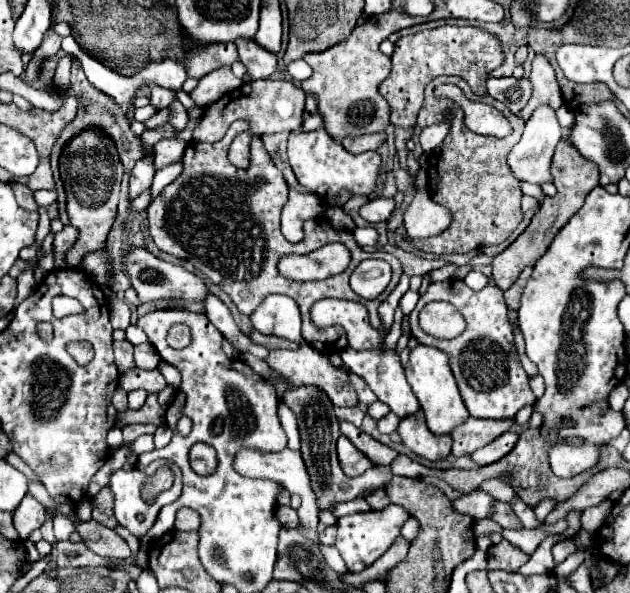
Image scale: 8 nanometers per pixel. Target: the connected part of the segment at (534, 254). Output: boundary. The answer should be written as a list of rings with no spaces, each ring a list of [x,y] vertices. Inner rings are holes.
[[[562,137],[562,141],[556,147],[554,159],[552,159],[552,177],[554,177],[554,185],[558,189],[558,193],[554,197],[548,197],[540,203],[538,211],[534,213],[530,225],[526,227],[526,231],[508,247],[504,249],[500,255],[494,257],[492,261],[492,281],[502,289],[510,289],[518,275],[522,273],[524,267],[534,267],[536,261],[548,251],[552,239],[556,237],[556,233],[568,223],[568,219],[584,205],[586,195],[600,185],[598,181],[598,167],[592,165],[592,161],[580,157],[580,151],[576,147],[572,147],[566,137]]]

